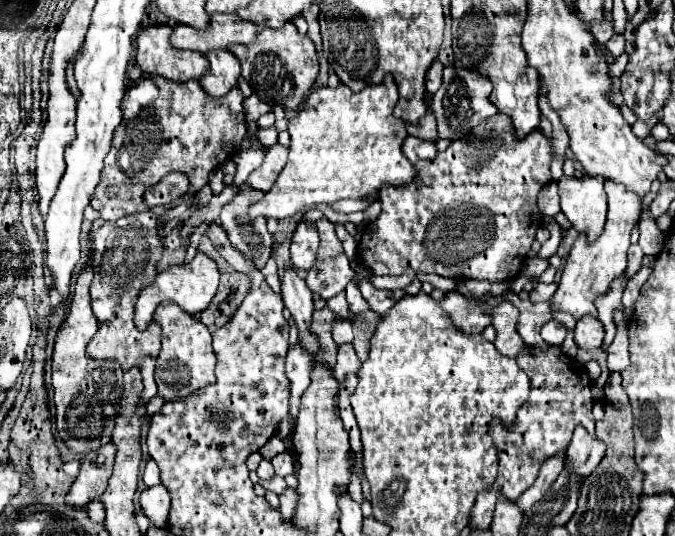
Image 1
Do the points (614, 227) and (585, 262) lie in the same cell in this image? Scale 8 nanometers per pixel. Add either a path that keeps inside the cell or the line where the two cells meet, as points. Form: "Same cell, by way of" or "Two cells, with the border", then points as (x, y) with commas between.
Same cell, by way of (603, 245)

